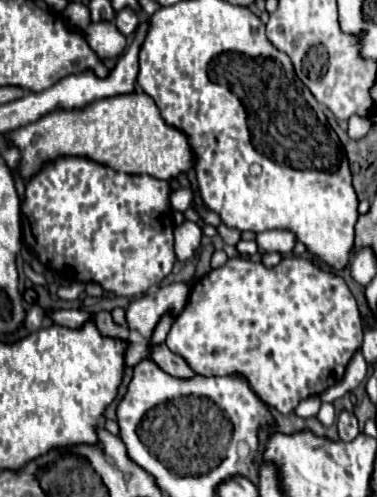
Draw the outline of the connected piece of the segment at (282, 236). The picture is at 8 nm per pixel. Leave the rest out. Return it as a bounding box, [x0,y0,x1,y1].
[255,230,295,256]

